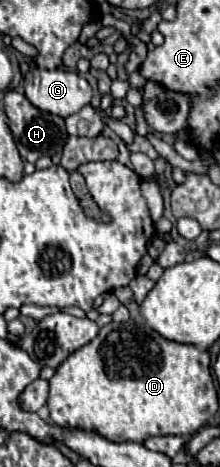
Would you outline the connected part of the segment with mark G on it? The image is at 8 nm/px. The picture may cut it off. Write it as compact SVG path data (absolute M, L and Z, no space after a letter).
M34 68L26 72L22 86L32 106L62 118L90 104L92 98L90 84L76 72L64 68L54 70Z

